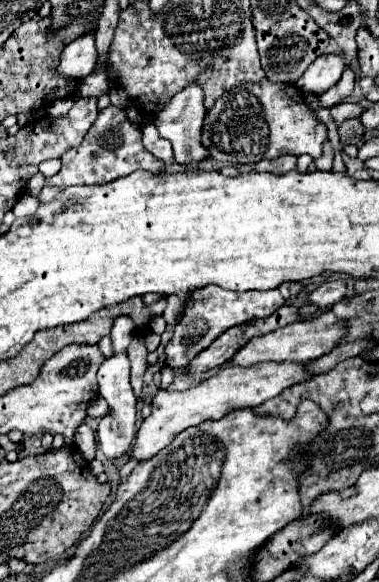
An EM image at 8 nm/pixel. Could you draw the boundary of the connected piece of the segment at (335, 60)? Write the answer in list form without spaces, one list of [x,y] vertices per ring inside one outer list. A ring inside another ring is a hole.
[[[335,53],[321,55],[307,67],[303,77],[299,77],[295,81],[295,85],[303,93],[321,95],[323,91],[327,91],[329,87],[333,87],[341,79],[341,73],[345,71],[345,67],[347,65],[341,55],[335,55]]]

